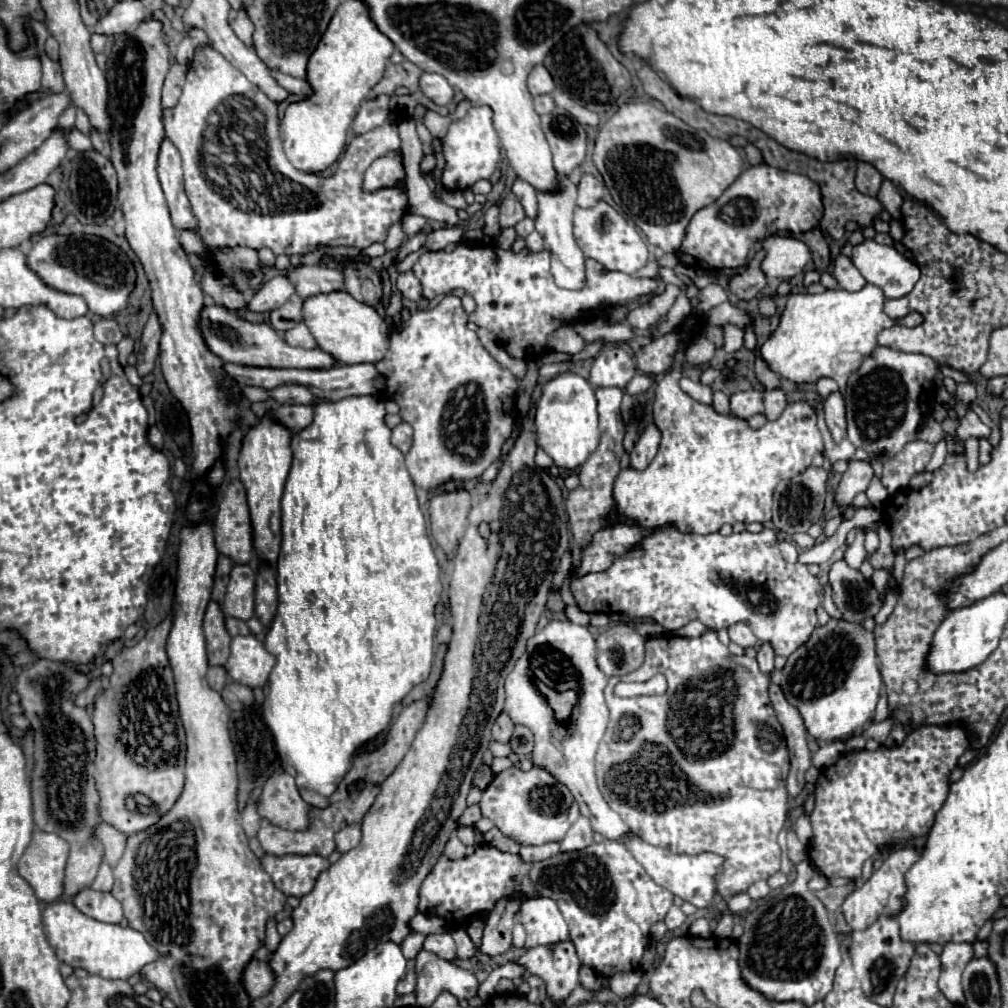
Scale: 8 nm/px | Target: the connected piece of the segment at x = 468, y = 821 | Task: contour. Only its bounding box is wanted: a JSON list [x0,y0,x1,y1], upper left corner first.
[459,804,481,828]

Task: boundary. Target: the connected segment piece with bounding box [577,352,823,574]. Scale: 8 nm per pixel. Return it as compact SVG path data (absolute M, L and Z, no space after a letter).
M683 352L675 354L675 366L655 386L653 418L663 434L657 456L645 470L625 468L615 480L615 506L619 514L637 520L637 526L617 524L603 528L585 548L577 574L603 572L611 560L635 544L653 528L675 524L681 532L713 534L723 524L761 522L771 524L773 490L793 472L811 466L817 452L823 452L817 416L811 404L791 402L783 414L753 430L747 420L715 412L711 406L693 400L679 388Z

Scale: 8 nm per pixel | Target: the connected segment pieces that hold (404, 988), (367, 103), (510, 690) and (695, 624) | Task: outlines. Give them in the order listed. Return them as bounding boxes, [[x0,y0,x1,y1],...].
[[397,972,415,994],[353,96,389,134],[505,620,629,840],[675,620,707,638]]

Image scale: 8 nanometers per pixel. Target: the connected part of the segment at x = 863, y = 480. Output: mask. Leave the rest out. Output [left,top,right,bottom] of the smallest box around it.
[835,460,871,506]

